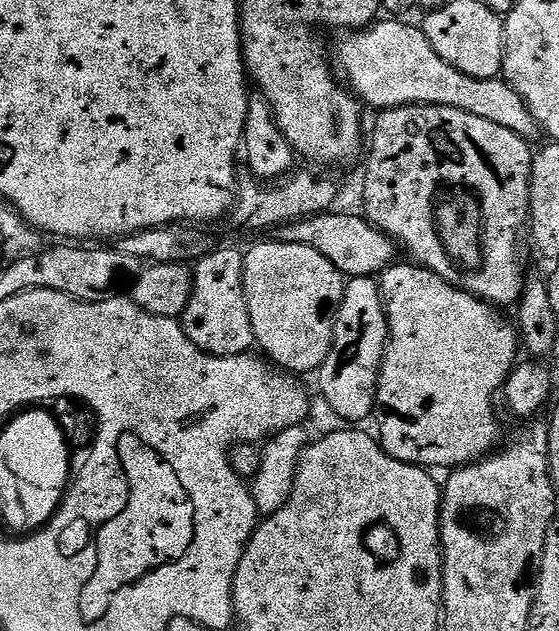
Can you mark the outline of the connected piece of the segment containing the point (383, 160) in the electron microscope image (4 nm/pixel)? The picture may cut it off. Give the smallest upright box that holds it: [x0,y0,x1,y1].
[364,104,534,308]

